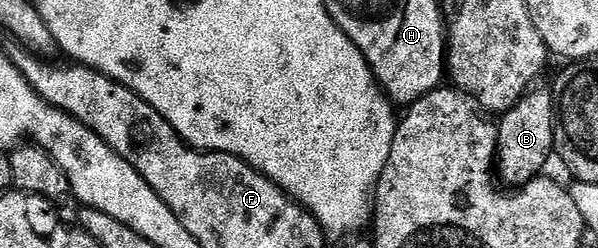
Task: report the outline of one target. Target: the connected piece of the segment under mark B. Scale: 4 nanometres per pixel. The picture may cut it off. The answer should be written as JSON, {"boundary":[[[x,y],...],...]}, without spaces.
{"boundary":[[[529,89],[522,95],[514,108],[505,110],[499,115],[496,131],[498,144],[496,145],[495,173],[505,187],[515,188],[524,186],[527,182],[541,177],[548,166],[548,157],[553,157],[556,141],[556,109],[552,103],[551,89]]]}

